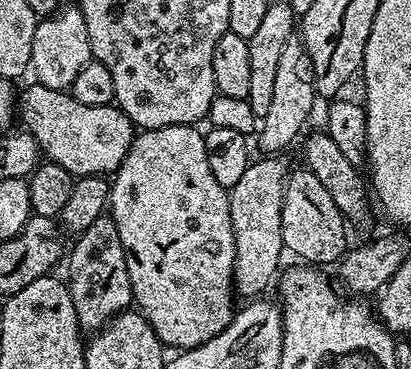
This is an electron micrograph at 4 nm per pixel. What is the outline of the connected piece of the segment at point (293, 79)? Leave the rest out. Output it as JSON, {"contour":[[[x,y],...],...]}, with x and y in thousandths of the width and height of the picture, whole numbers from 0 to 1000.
{"contour":[[[706,106],[689,127],[689,149],[679,160],[679,195],[669,203],[669,257],[659,268],[659,290],[650,312],[633,320],[630,358],[620,371],[620,393],[645,420],[674,420],[693,404],[723,369],[735,369],[732,347],[752,328],[762,306],[762,282],[774,279],[776,260],[762,230],[757,160],[730,106]]]}

